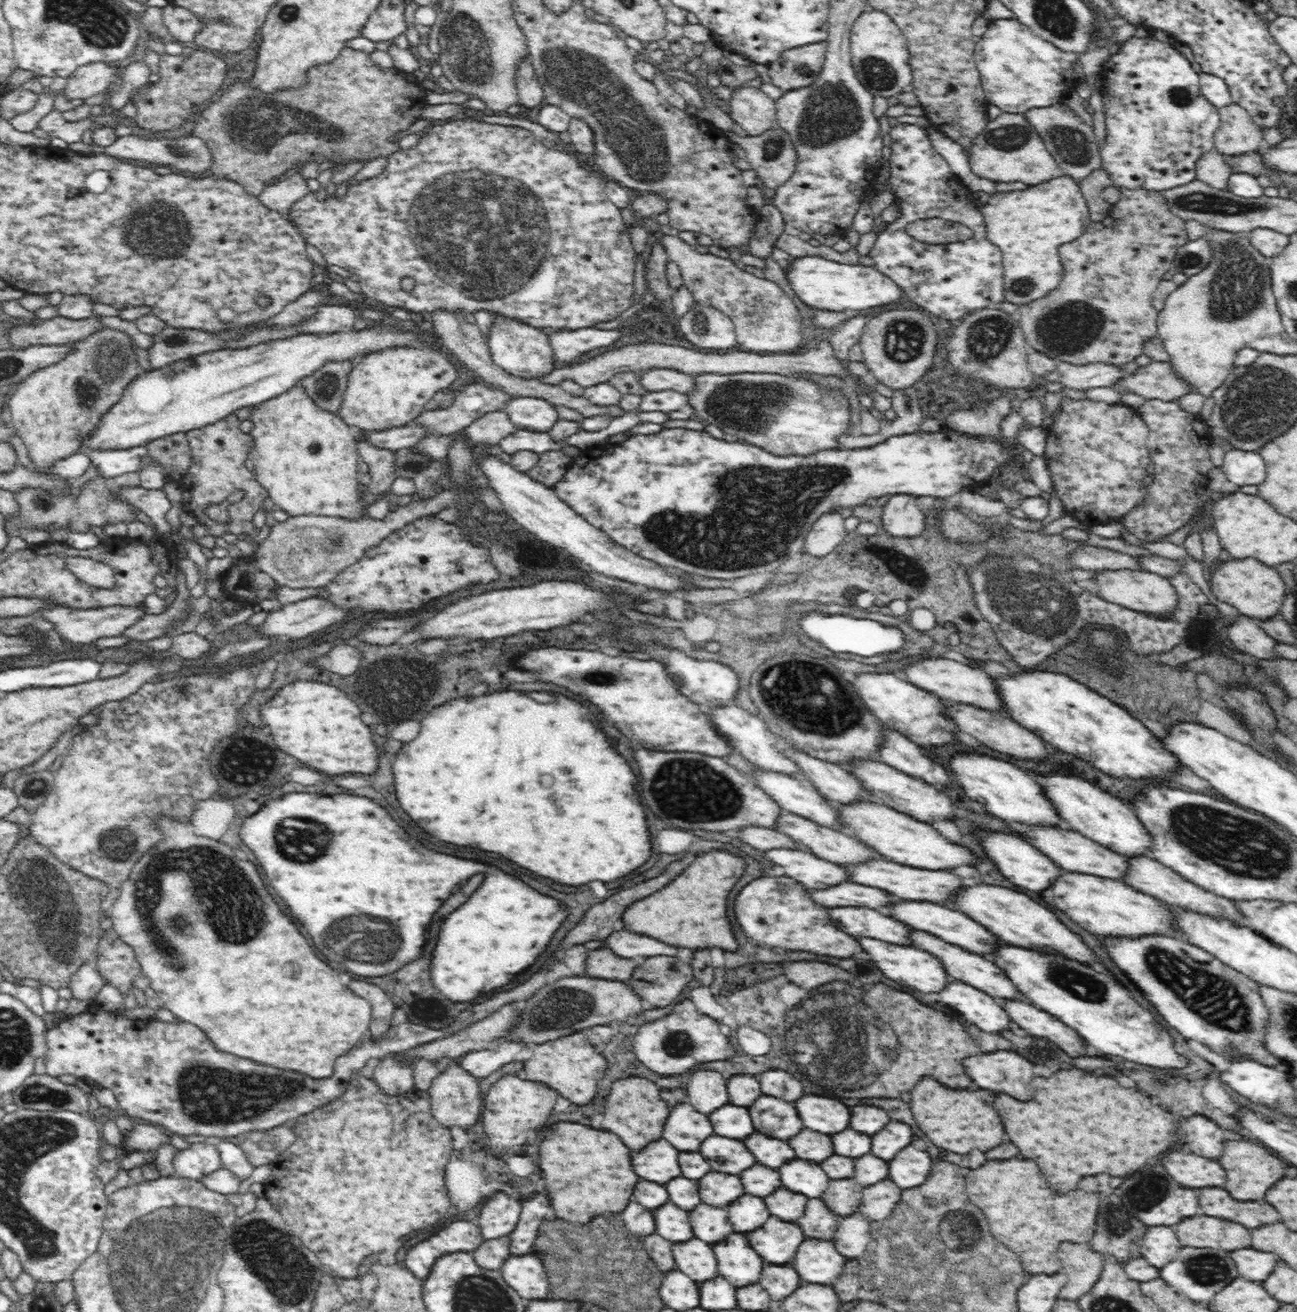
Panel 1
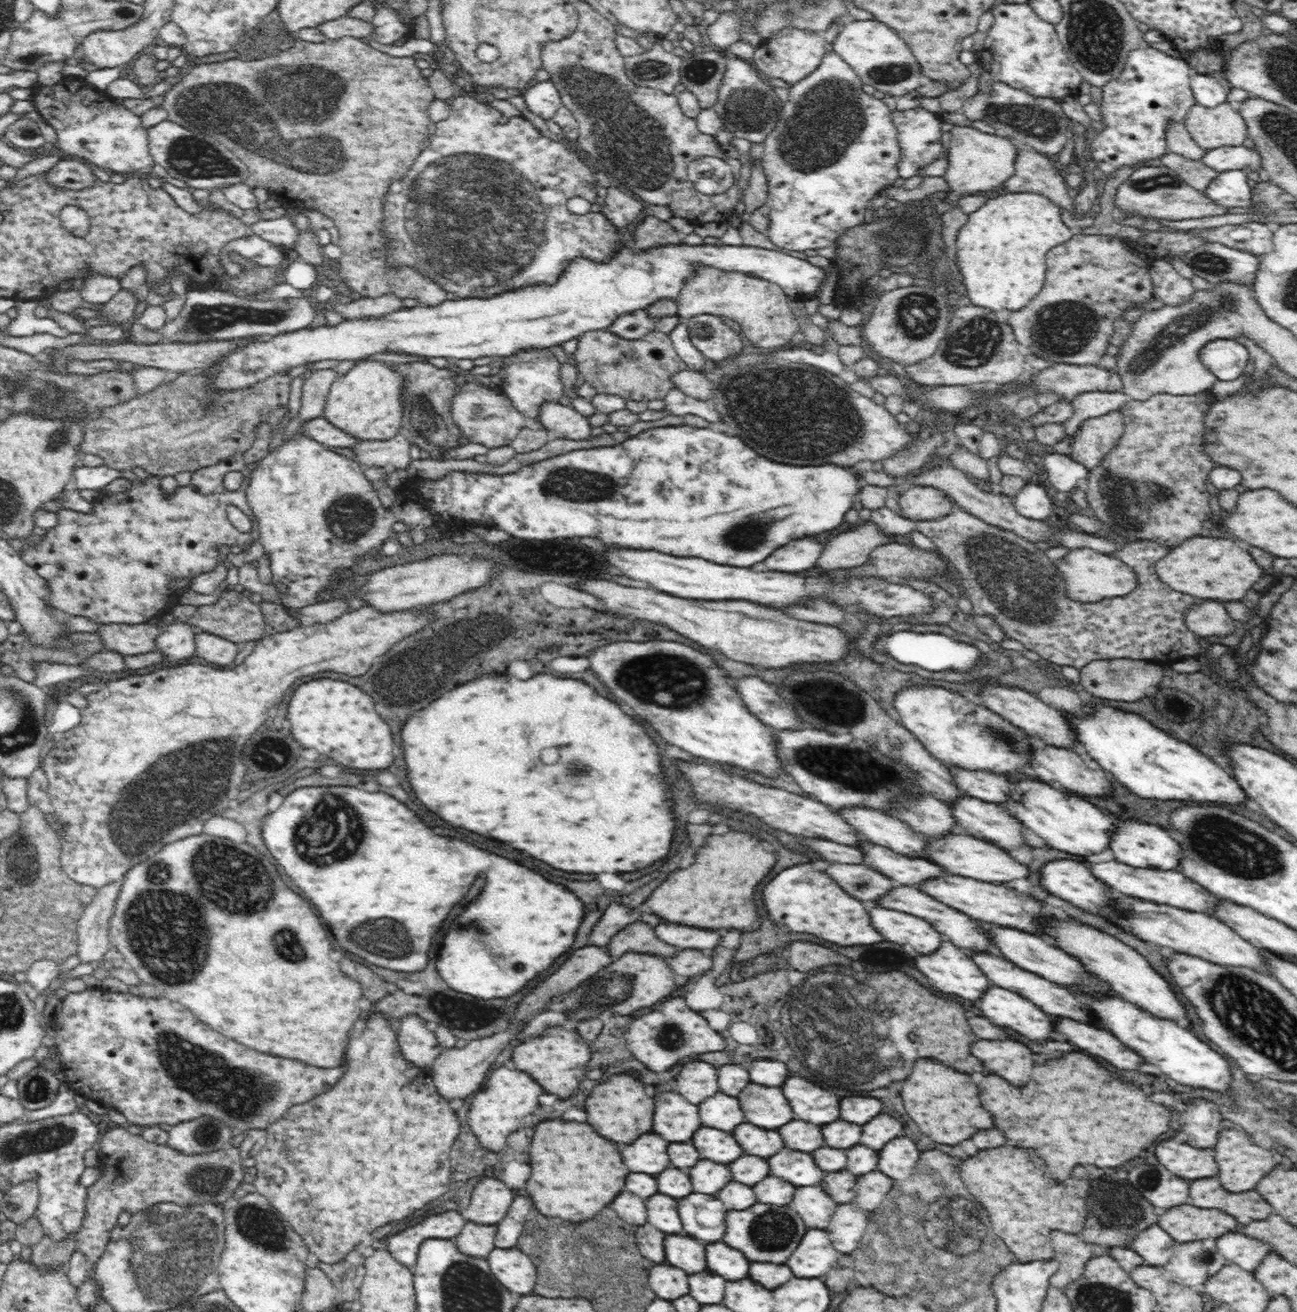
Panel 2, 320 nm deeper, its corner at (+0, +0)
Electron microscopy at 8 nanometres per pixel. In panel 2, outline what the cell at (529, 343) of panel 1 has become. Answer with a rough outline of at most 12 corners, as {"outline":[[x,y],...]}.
{"outline":[[548,349],[504,357],[499,389],[538,421],[566,393]]}

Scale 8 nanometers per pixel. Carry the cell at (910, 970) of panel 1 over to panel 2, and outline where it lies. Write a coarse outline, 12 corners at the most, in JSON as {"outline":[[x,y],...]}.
{"outline":[[952,942],[916,966],[936,990],[982,998],[990,980]]}

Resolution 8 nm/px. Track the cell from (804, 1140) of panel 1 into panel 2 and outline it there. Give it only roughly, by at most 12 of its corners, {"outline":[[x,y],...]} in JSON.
{"outline":[[802,1120],[780,1128],[784,1144],[814,1152],[824,1144],[820,1128]]}

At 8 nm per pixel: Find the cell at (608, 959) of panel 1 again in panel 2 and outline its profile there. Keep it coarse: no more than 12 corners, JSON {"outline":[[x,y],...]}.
{"outline":[[646,922],[617,932],[606,946],[612,958],[626,952],[674,956]]}

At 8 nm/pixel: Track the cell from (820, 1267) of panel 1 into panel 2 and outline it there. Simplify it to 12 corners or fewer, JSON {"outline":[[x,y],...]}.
{"outline":[[810,1228],[786,1264],[798,1278],[818,1278],[842,1253],[825,1229]]}

